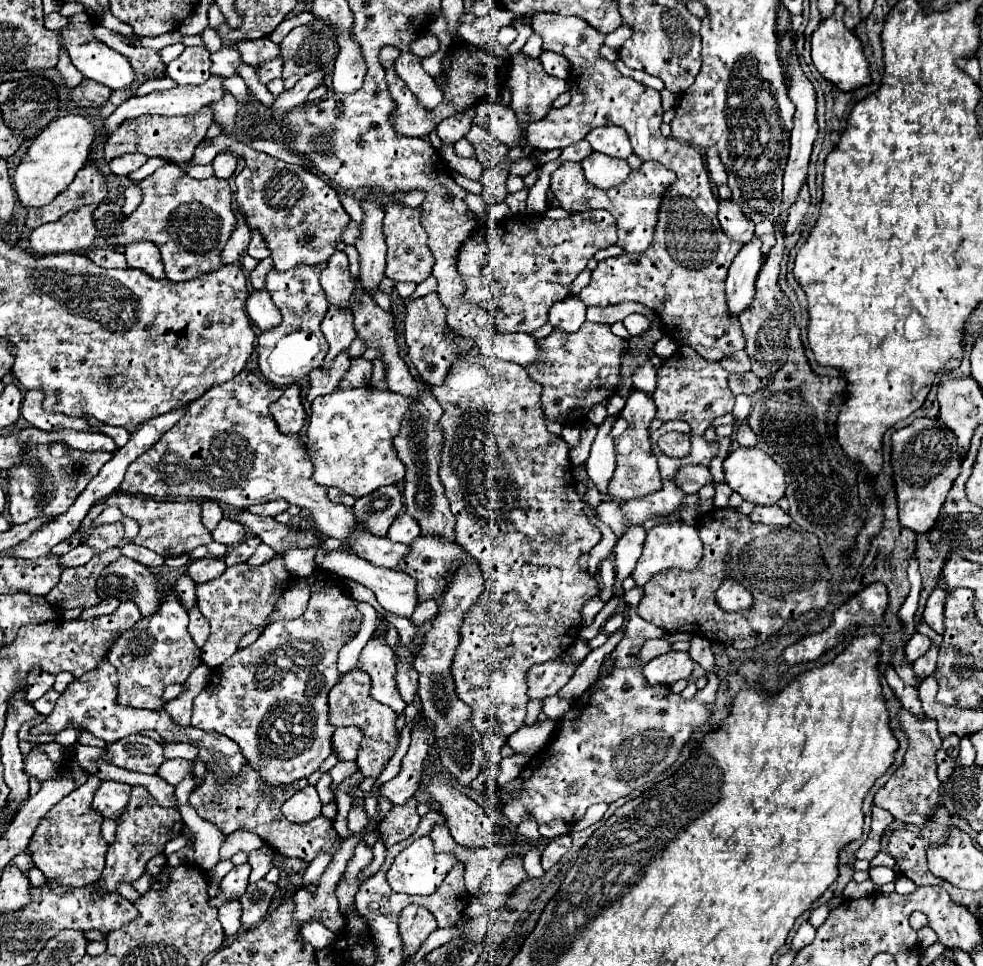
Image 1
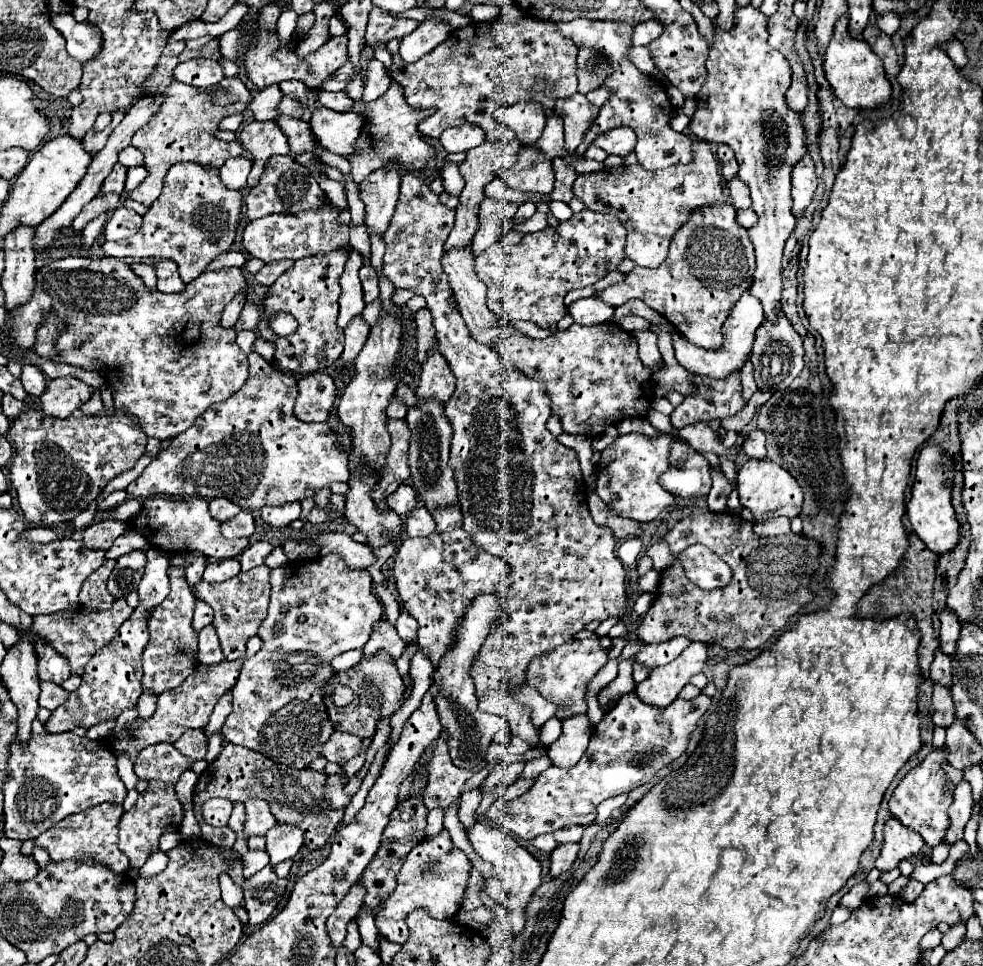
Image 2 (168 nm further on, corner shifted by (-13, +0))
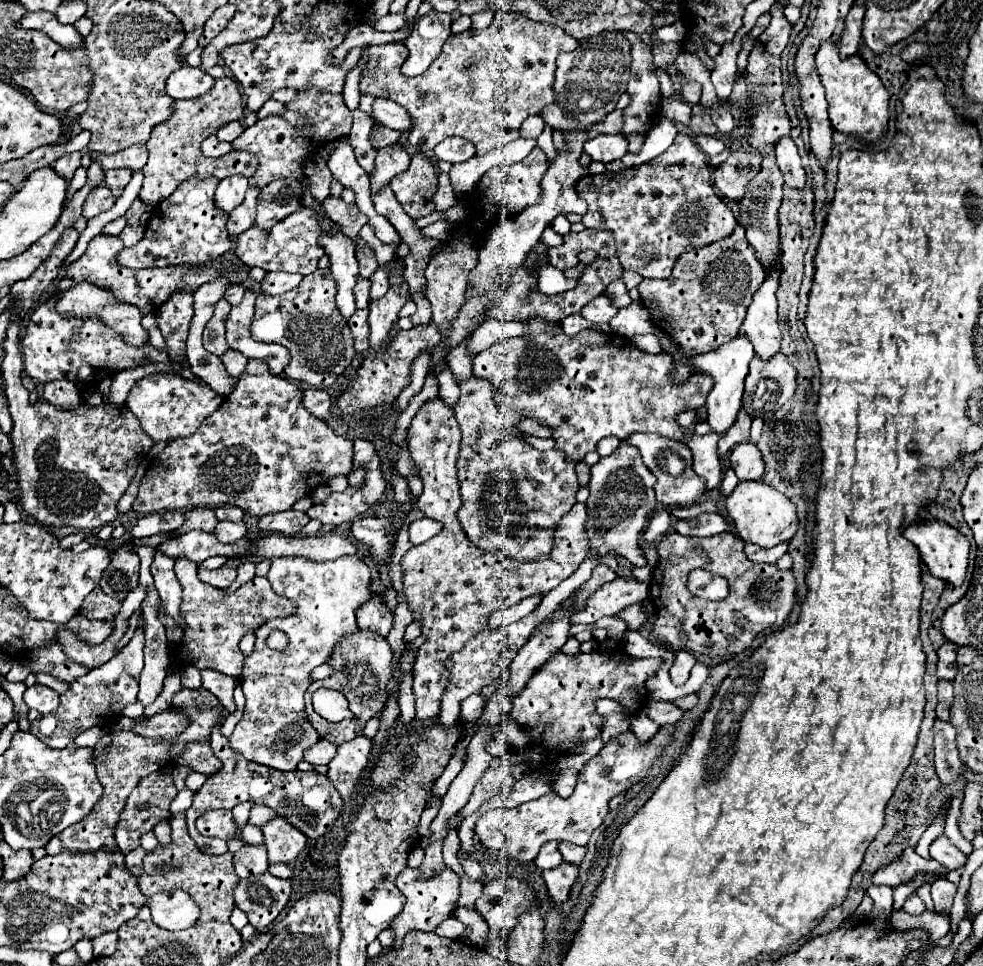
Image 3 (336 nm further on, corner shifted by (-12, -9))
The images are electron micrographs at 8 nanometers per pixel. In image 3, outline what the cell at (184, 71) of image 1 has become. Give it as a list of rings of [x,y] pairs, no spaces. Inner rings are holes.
[[[184,64],[166,80],[166,92],[172,98],[198,98],[214,88],[214,78],[200,68]]]

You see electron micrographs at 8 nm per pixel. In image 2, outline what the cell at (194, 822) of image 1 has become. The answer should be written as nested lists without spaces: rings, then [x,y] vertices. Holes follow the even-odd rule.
[[[221,875],[221,891],[223,891],[223,901],[225,901],[229,907],[243,906],[243,891],[239,889],[239,885],[235,885],[235,883],[231,881],[229,875]]]

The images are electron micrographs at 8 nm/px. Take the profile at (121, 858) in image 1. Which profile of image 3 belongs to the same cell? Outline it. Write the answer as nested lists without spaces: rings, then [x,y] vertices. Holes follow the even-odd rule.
[[[154,772],[152,776],[146,776],[144,780],[140,780],[140,784],[128,796],[128,804],[126,804],[124,812],[120,814],[120,822],[116,826],[116,842],[118,842],[118,848],[122,854],[128,854],[134,848],[138,848],[142,834],[152,832],[156,824],[160,824],[162,820],[172,816],[170,804],[176,798],[176,794],[178,794],[178,790],[172,782],[172,776],[160,776],[160,772]]]

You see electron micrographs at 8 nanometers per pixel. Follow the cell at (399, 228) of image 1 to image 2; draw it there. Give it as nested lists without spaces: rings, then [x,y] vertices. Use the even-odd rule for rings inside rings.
[[[407,171],[403,173],[401,177],[401,195],[399,195],[399,203],[397,203],[397,209],[395,209],[395,215],[389,223],[389,229],[385,231],[383,239],[387,243],[387,251],[385,251],[385,257],[383,257],[383,273],[393,281],[393,285],[397,289],[407,289],[407,291],[413,291],[415,295],[421,295],[425,297],[427,301],[427,309],[431,311],[433,315],[433,327],[435,327],[435,337],[439,341],[439,351],[441,355],[447,359],[449,363],[449,369],[453,371],[457,383],[455,383],[455,393],[453,397],[449,399],[447,407],[445,407],[445,415],[447,419],[451,421],[453,425],[453,441],[451,441],[451,467],[455,471],[455,481],[457,481],[457,489],[459,489],[459,505],[461,505],[461,513],[463,513],[463,529],[471,535],[473,543],[477,547],[483,547],[487,553],[491,555],[497,555],[497,557],[503,557],[505,561],[509,561],[511,565],[511,573],[509,577],[505,579],[505,583],[509,585],[507,591],[499,593],[501,599],[505,601],[505,607],[507,607],[507,613],[497,619],[497,623],[493,623],[491,627],[491,633],[489,637],[485,639],[481,651],[477,653],[473,665],[471,665],[471,677],[473,677],[473,683],[475,683],[475,695],[478,699],[479,710],[491,713],[495,715],[506,715],[507,721],[510,726],[511,735],[521,737],[521,739],[531,745],[531,747],[537,747],[539,743],[539,731],[537,727],[533,727],[531,719],[529,719],[529,710],[525,709],[523,705],[517,702],[511,691],[512,687],[523,686],[525,683],[525,671],[531,663],[533,657],[539,657],[547,651],[551,651],[553,647],[561,645],[561,643],[567,643],[575,637],[577,631],[581,631],[589,621],[597,619],[597,621],[605,621],[607,617],[623,617],[625,611],[627,611],[627,593],[625,593],[625,569],[621,565],[621,561],[617,559],[615,555],[615,547],[617,547],[617,539],[611,535],[609,529],[605,527],[597,527],[589,515],[589,509],[587,509],[587,485],[583,481],[583,475],[581,475],[581,469],[579,469],[579,459],[577,459],[577,453],[565,445],[561,445],[551,433],[549,429],[545,427],[549,415],[551,415],[551,401],[549,397],[545,395],[543,391],[543,385],[539,381],[533,381],[529,377],[525,377],[521,371],[517,371],[513,367],[513,363],[509,361],[503,361],[499,357],[497,351],[493,351],[491,347],[485,347],[481,343],[477,343],[469,331],[465,331],[465,321],[461,319],[461,313],[455,305],[449,303],[449,297],[451,297],[451,287],[449,287],[449,279],[441,267],[441,257],[443,257],[443,243],[449,235],[449,231],[453,229],[453,223],[455,223],[455,211],[453,209],[447,209],[441,201],[439,201],[439,195],[435,195],[431,189],[429,189],[429,179],[427,175],[421,175],[417,171]]]

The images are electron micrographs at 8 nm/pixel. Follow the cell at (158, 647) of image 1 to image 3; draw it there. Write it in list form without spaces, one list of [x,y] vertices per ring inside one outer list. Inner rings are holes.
[[[156,552],[154,562],[152,562],[152,576],[156,590],[160,594],[162,606],[164,606],[164,616],[172,618],[178,628],[186,628],[186,622],[180,614],[180,604],[182,604],[182,586],[174,574],[174,560],[164,556],[162,552]]]

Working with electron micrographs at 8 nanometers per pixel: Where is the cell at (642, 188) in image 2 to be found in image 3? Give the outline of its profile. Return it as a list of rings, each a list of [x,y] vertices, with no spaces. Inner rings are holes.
[[[686,132],[676,134],[674,144],[652,162],[622,172],[606,170],[596,176],[586,176],[576,184],[576,190],[578,196],[588,204],[588,212],[582,216],[584,226],[596,230],[612,230],[620,264],[624,266],[624,270],[638,272],[642,278],[668,278],[680,254],[688,252],[688,248],[722,240],[724,236],[732,234],[732,228],[736,226],[732,210],[724,204],[724,200],[712,186],[712,166],[708,162],[708,156]]]

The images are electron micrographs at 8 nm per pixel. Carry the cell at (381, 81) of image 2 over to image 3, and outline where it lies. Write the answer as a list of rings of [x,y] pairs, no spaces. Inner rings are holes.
[[[376,98],[374,100],[372,116],[378,124],[384,124],[384,126],[394,128],[394,130],[408,130],[412,126],[404,108],[400,108],[396,102],[392,102],[388,98]]]

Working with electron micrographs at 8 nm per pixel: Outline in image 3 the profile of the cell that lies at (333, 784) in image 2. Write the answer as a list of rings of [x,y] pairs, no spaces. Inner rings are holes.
[[[358,736],[356,740],[338,746],[338,754],[328,764],[330,768],[328,780],[340,792],[342,800],[350,800],[350,796],[354,794],[358,778],[368,766],[370,750],[372,750],[372,742],[364,736]]]

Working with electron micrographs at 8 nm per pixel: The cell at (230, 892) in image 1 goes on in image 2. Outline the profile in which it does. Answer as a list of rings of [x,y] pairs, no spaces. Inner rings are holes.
[[[247,849],[247,853],[243,855],[243,875],[245,875],[245,879],[249,879],[251,875],[255,875],[257,871],[261,871],[267,865],[269,865],[267,851],[251,851],[251,849]]]

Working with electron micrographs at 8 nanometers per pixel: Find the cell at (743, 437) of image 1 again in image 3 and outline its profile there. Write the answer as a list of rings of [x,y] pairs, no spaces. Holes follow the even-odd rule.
[[[742,442],[730,454],[730,468],[740,480],[760,480],[764,474],[764,460],[756,444]]]

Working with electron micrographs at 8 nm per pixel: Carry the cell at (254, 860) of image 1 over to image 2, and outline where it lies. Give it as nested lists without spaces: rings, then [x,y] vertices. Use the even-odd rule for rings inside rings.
[[[275,825],[267,831],[267,853],[271,857],[271,867],[295,857],[303,845],[303,831],[295,825]]]

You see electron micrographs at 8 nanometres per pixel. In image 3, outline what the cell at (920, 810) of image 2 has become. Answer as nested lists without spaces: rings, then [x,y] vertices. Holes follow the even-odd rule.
[[[940,834],[932,844],[930,844],[930,856],[934,860],[938,860],[940,864],[944,864],[948,870],[956,870],[960,866],[966,864],[966,856],[952,846],[952,842],[948,840],[948,836]]]

